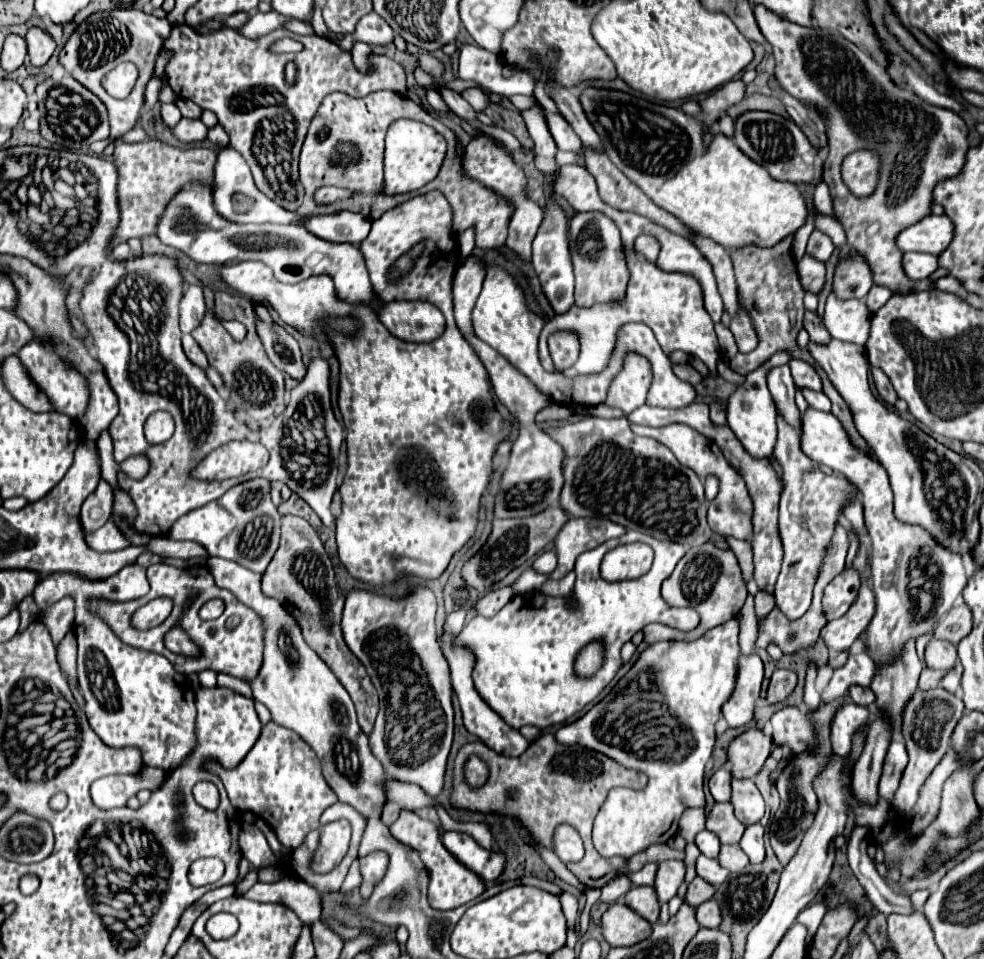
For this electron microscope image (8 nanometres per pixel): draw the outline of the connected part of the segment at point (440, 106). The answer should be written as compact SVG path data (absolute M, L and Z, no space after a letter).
M431 89L426 91L426 100L433 110L443 113L450 112L449 107L442 100L440 94L438 94L435 90Z

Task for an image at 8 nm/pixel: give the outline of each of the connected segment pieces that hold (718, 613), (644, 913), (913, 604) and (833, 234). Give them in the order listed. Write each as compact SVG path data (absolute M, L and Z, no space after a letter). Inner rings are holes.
M704 542L698 546L692 546L682 560L678 562L676 570L672 576L662 584L662 598L670 606L690 606L700 614L700 624L698 628L690 632L678 632L676 628L644 628L644 640L648 644L654 644L658 640L696 640L700 638L706 630L724 624L726 620L732 620L738 616L740 608L744 606L746 600L746 586L742 582L740 566L734 556L734 552L722 550L712 542Z
M634 886L624 902L636 910L642 918L646 918L650 924L656 924L658 922L658 914L660 914L660 902L658 902L658 896L654 892L654 888L650 886Z
M806 408L806 412L802 414L800 444L814 462L830 466L834 472L840 472L860 488L864 520L872 538L870 568L872 588L876 594L876 614L862 642L878 668L890 666L902 658L908 640L916 640L922 634L934 630L940 618L944 618L944 614L948 614L948 610L954 606L954 598L960 596L966 582L962 556L940 548L940 544L930 538L930 532L926 532L924 528L902 524L894 516L892 490L886 470L870 454L858 452L858 448L850 444L850 436L846 436L842 422L832 412ZM912 558L914 578L910 576Z
M818 212L818 216L816 216L816 228L822 230L824 234L828 234L832 238L832 242L836 246L840 246L840 256L846 256L850 252L850 248L846 244L846 234L844 234L842 226L836 220L832 220L830 216L824 216L824 214Z

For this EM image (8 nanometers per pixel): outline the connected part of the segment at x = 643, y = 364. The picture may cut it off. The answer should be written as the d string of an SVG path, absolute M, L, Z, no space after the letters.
M626 352L622 372L614 376L604 404L610 408L620 408L626 414L630 414L645 404L650 384L652 384L650 362L638 352Z

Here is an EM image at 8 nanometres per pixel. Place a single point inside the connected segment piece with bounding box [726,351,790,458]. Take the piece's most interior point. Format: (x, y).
(751, 414)

